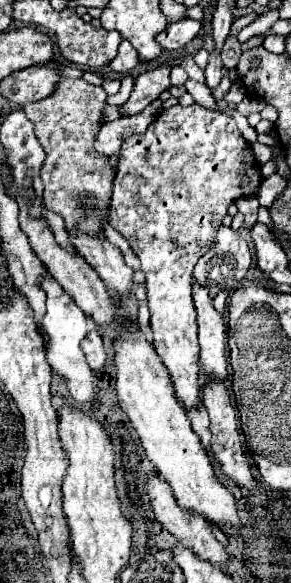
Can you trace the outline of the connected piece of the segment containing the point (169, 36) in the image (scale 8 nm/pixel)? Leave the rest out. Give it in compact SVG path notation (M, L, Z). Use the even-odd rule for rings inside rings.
M182 18L174 24L168 24L168 28L156 36L156 42L162 44L162 48L168 50L168 52L180 50L182 46L186 46L198 34L198 30L200 30L198 20Z

